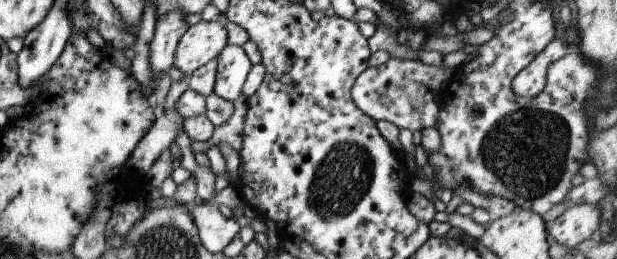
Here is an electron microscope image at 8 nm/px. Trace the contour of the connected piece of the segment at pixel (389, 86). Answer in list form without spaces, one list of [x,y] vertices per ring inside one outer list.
[[[392,56],[379,67],[367,66],[350,89],[353,103],[371,119],[391,122],[399,129],[420,131],[435,127],[439,108],[433,101],[433,93],[439,85],[449,79],[451,68],[435,67],[412,59],[399,59]]]

